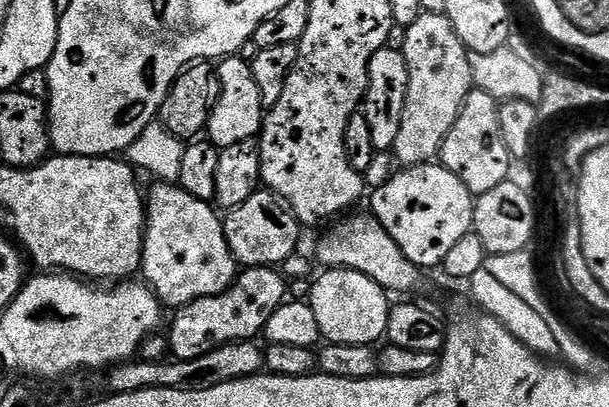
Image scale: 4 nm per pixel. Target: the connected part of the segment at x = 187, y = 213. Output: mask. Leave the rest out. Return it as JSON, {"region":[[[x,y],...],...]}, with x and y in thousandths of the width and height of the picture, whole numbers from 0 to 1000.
{"region":[[[256,447],[251,455],[251,462],[241,464],[240,472],[240,548],[233,622],[235,686],[255,717],[264,749],[276,754],[278,747],[278,759],[282,762],[333,727],[365,722],[388,686],[391,651],[371,595],[363,523],[353,509],[345,506],[343,494],[319,486],[319,477],[305,477],[305,467],[297,462],[294,450]]]}

